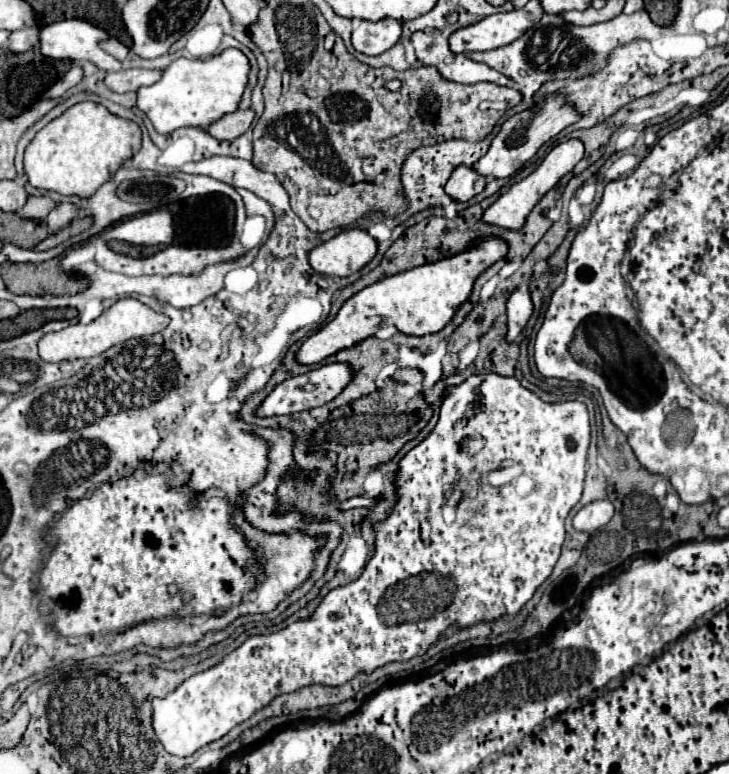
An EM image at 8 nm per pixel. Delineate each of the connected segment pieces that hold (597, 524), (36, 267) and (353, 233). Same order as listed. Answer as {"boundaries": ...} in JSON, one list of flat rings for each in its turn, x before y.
{"boundaries":[[[609,499,593,501,593,503,585,505,573,517,573,527,579,532,587,532,592,535,598,532,603,525,607,525,613,515,615,515,615,507,613,507,613,503]],[[61,257,45,263,3,263,1,277,5,287,15,295,75,295,89,287,89,281,61,281]],[[345,229,309,253,311,267,329,277,359,273,377,253,377,241,363,229]]]}

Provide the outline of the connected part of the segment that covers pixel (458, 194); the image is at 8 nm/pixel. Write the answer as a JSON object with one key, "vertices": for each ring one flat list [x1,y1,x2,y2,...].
{"vertices":[[459,165,453,175,449,177,447,185,445,185,445,193,459,203,469,201,471,197,475,197,477,193,481,193,485,189,485,179,471,167]]}

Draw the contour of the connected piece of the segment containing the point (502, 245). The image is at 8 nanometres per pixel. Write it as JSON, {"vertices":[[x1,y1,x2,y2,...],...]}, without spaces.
{"vertices":[[483,235,475,239,475,245,467,247,461,253,413,267,409,271,385,277,383,281,365,287,363,291,355,293,351,299,345,301,345,305,339,309,337,317,331,323,321,327,301,345,297,353,297,361,303,365,321,363,327,357,335,355,337,351,349,349,373,337,377,329,383,327,385,323,397,327,399,333,415,335,415,337,441,331,445,325,453,321,457,309,469,299,477,277,485,269,489,269,495,261,507,257,507,251,509,245,505,239,497,235]]}

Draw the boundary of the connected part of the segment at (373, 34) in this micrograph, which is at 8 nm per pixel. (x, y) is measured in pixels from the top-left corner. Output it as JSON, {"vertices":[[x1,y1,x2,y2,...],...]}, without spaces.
{"vertices":[[381,19,381,21,361,21,359,27,353,31,351,43,359,53,365,55,379,55,391,49,401,37,401,23,395,19]]}

